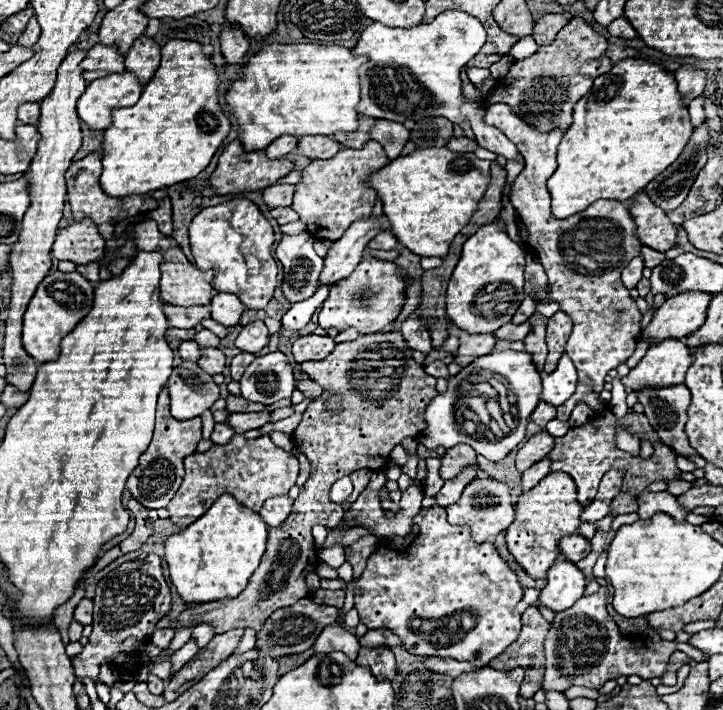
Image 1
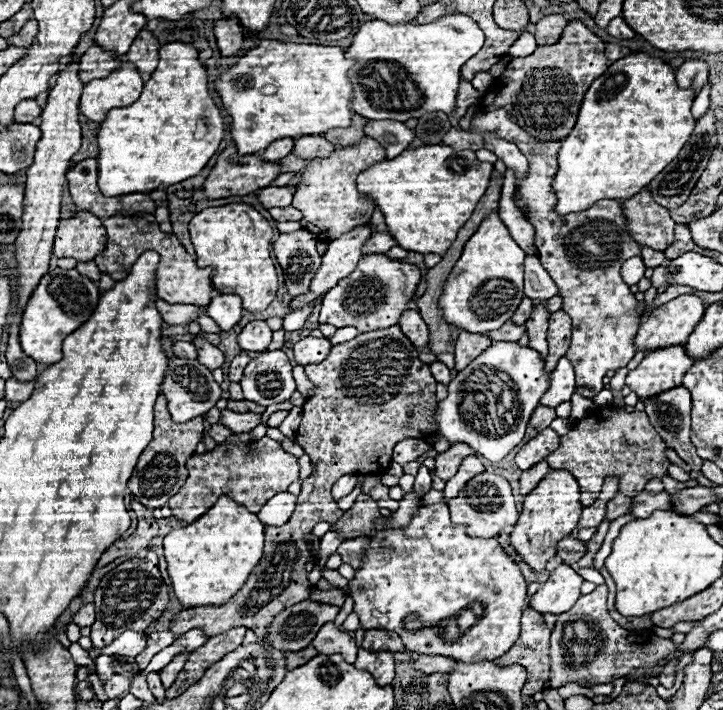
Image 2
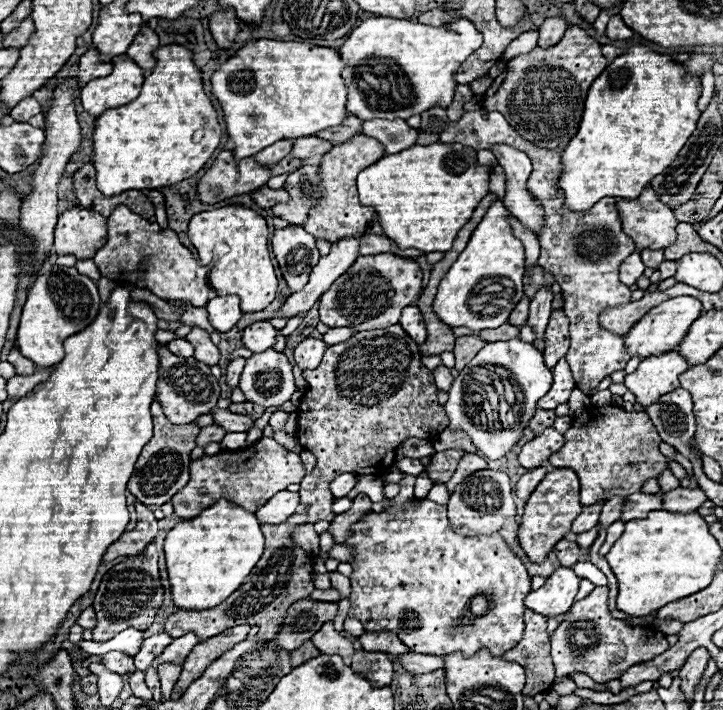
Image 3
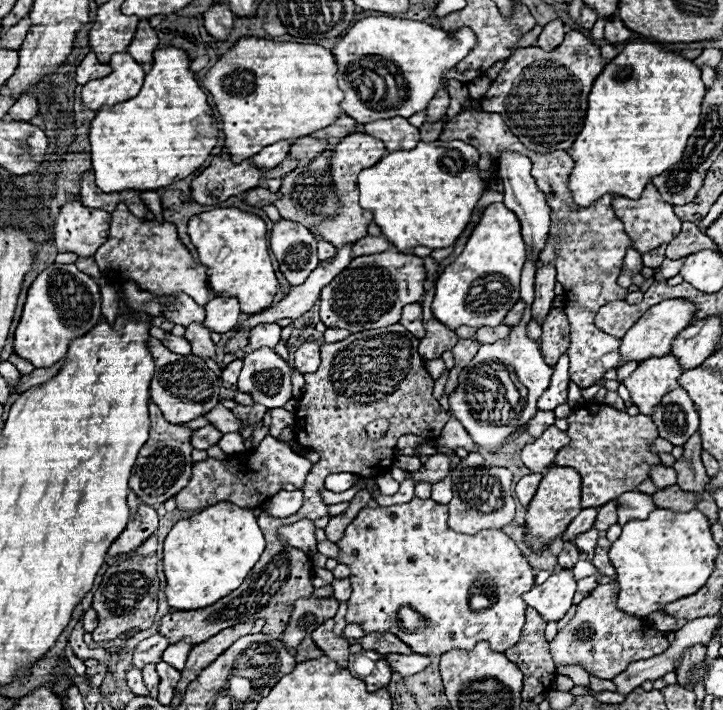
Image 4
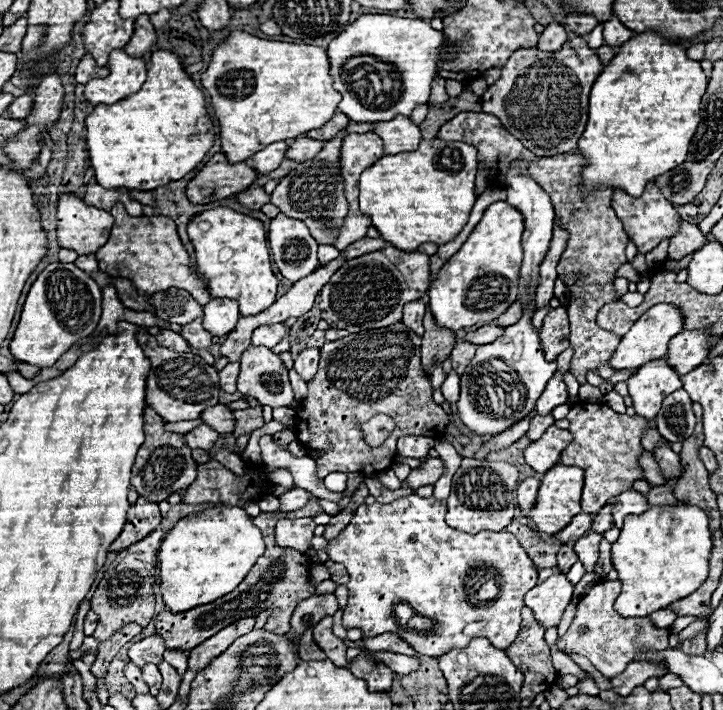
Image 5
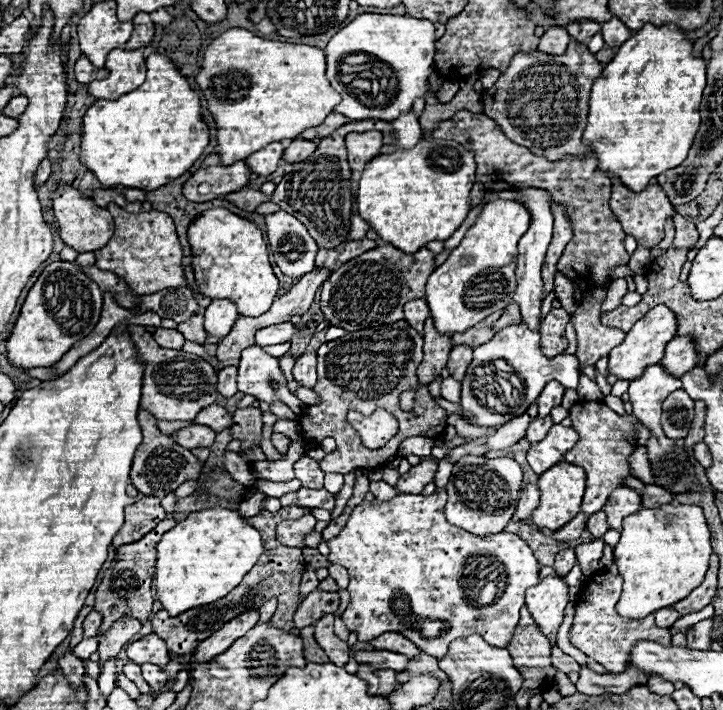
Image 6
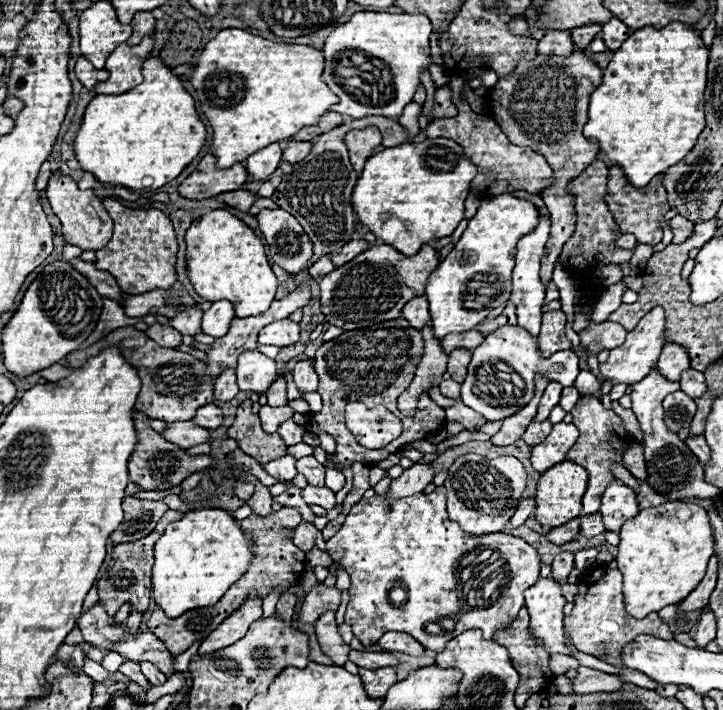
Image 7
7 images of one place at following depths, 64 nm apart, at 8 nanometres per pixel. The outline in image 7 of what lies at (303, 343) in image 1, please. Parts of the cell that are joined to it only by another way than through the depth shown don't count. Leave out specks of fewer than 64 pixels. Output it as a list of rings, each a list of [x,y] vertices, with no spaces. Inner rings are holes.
[[[312,358],[300,360],[296,364],[296,368],[292,370],[292,376],[294,376],[294,382],[296,382],[300,392],[314,392],[318,388],[318,376],[314,372]]]

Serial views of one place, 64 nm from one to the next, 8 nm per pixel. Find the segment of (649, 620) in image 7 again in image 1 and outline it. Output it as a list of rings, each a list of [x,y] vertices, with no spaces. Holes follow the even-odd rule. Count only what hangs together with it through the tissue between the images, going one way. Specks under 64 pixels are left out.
[[[606,590],[582,596],[572,608],[558,612],[552,628],[544,640],[546,652],[546,670],[542,680],[542,690],[566,690],[570,686],[586,686],[586,688],[602,688],[608,680],[616,680],[618,676],[638,674],[644,680],[662,678],[668,670],[668,660],[672,652],[676,652],[676,642],[652,642],[646,636],[638,638],[634,644],[630,638],[624,638],[618,632],[616,622],[606,610]]]

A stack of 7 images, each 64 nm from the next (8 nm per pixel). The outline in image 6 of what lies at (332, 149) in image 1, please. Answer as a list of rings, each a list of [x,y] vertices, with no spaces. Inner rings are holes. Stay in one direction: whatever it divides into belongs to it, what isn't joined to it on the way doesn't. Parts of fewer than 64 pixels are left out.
[[[296,138],[292,140],[292,144],[284,150],[284,160],[286,162],[302,162],[308,156],[312,156],[316,152],[318,144],[316,142],[306,142],[304,138]]]

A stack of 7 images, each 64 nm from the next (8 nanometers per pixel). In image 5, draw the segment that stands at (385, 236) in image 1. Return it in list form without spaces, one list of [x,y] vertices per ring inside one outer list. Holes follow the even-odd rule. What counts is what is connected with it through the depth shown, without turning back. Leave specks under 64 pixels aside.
[[[366,236],[366,238],[354,242],[354,244],[350,244],[350,246],[346,248],[346,258],[348,258],[348,260],[350,260],[350,258],[358,258],[358,256],[362,256],[362,254],[382,250],[382,248],[386,248],[386,246],[388,246],[386,240],[382,240],[382,238],[368,238],[368,236]]]

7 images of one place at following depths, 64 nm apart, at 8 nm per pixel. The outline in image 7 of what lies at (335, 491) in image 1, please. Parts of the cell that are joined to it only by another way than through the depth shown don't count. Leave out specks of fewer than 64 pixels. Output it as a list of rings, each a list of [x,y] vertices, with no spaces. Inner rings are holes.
[[[326,468],[325,471],[325,486],[326,488],[330,488],[332,492],[338,492],[342,486],[344,486],[344,476],[342,476],[342,472],[338,472],[338,470],[330,470],[330,468]]]

